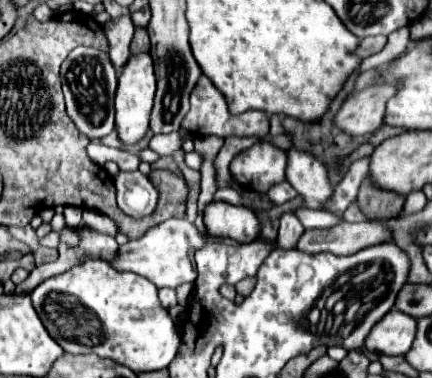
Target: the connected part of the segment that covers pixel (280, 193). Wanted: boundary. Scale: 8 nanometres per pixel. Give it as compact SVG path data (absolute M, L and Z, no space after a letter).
M282 181L282 183L270 187L270 199L272 199L272 203L276 203L276 205L282 205L282 203L290 201L290 199L296 197L296 195L298 195L296 189L294 189L288 181Z

